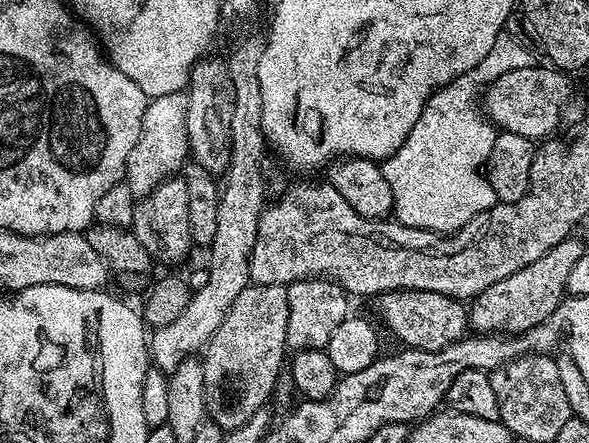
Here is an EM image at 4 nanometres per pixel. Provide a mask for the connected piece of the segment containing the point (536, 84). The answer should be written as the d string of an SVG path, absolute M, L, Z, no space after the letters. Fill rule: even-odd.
M538 67L509 69L502 77L495 79L483 93L484 116L488 117L494 126L500 127L504 132L523 135L530 139L548 138L552 134L549 132L556 127L561 119L561 108L564 107L565 100L569 97L569 81L565 78L568 76L564 72L553 67L545 69L538 69Z

